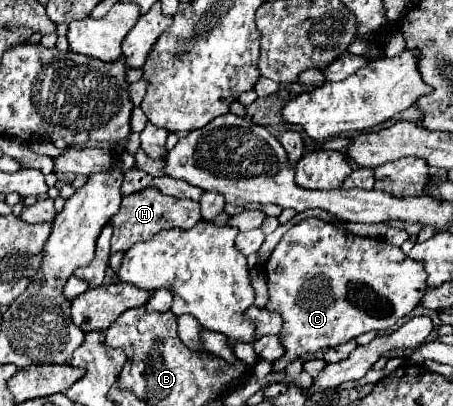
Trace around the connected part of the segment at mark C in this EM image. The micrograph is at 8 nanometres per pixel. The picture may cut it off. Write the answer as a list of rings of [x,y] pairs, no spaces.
[[[307,218],[287,230],[267,262],[267,310],[279,312],[283,316],[283,330],[279,338],[287,350],[285,356],[293,360],[309,352],[345,344],[369,330],[391,328],[399,318],[407,316],[419,304],[427,288],[425,278],[427,274],[423,264],[405,256],[397,246],[377,238],[353,236],[345,230],[337,230],[335,224]]]

